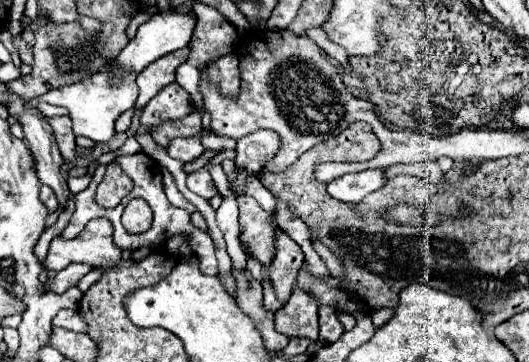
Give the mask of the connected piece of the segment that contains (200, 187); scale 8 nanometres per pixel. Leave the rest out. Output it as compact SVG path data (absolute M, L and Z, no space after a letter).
M201 168L201 170L197 170L197 172L191 172L191 174L187 176L187 188L189 188L193 194L205 198L205 200L209 200L209 198L213 198L213 196L217 194L217 188L215 188L215 184L213 184L213 178L211 178L211 174L209 174L205 168Z

